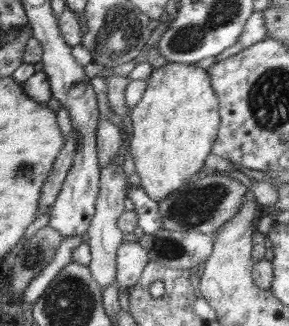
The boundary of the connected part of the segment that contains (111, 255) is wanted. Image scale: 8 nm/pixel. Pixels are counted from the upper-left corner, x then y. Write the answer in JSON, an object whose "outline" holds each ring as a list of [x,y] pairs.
{"outline":[[[121,153],[113,157],[113,163],[109,167],[100,169],[99,195],[97,195],[97,201],[95,201],[96,211],[89,229],[86,231],[89,235],[89,242],[87,243],[91,251],[91,263],[89,263],[88,268],[90,269],[92,278],[95,279],[102,289],[111,287],[113,283],[116,283],[117,251],[127,240],[127,236],[119,230],[119,226],[117,225],[119,216],[125,211],[123,201],[126,198],[125,185],[127,183],[125,171],[123,171],[122,167]]]}

